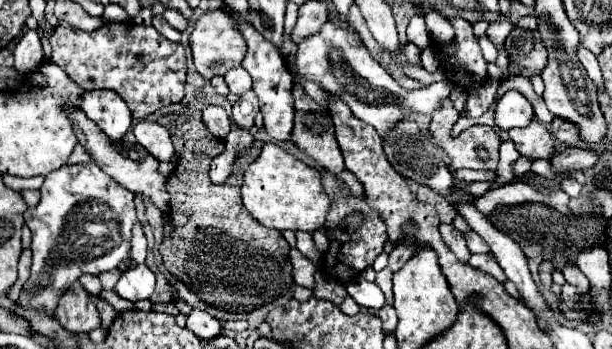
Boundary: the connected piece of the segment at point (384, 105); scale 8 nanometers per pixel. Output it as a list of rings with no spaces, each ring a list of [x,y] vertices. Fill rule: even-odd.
[[[331,21],[325,23],[315,37],[307,37],[299,43],[297,55],[295,55],[297,73],[303,79],[315,81],[325,91],[337,95],[343,103],[349,105],[349,109],[357,119],[373,125],[381,137],[383,137],[383,129],[387,129],[387,125],[395,125],[395,121],[399,121],[399,117],[403,117],[405,111],[433,115],[433,111],[439,109],[441,101],[451,91],[451,83],[439,81],[419,91],[401,89],[391,79],[391,75],[369,55],[363,43],[359,45],[359,49],[351,49],[349,37],[353,37],[353,33],[355,31],[343,33],[343,29],[339,29],[339,25],[333,25]]]

